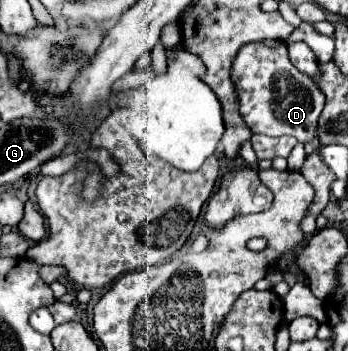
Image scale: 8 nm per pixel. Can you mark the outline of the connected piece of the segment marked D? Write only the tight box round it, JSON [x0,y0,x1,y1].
[231,40,325,142]

